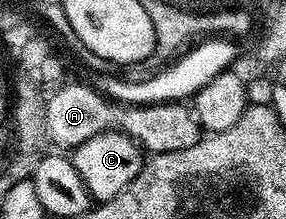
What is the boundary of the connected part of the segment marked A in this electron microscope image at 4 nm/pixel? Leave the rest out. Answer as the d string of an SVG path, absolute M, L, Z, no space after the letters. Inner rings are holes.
M73 83L74 85L63 84L57 91L51 92L50 99L45 102L46 107L46 136L51 142L59 145L59 150L73 151L80 143L92 139L101 133L111 131L121 131L127 137L133 139L147 154L167 153L168 151L184 151L202 140L204 130L198 124L197 117L194 116L193 108L186 103L163 103L131 105L117 104L107 100L96 90L91 89L88 84Z

